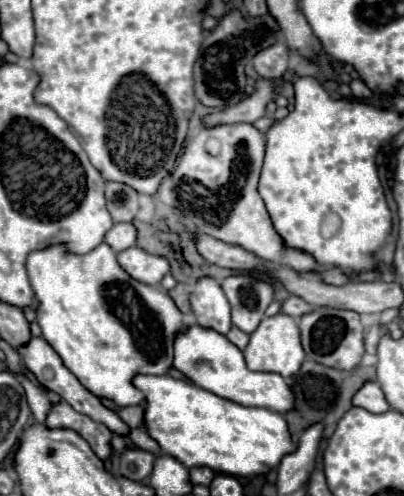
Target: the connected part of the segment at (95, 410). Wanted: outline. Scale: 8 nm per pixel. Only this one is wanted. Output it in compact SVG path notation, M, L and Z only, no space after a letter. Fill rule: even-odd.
M31 337L31 341L29 341L27 345L23 345L23 349L17 349L17 353L21 355L25 367L37 377L37 381L39 381L41 387L45 387L45 389L61 395L61 399L65 399L75 411L79 411L79 413L83 413L83 415L89 415L91 419L107 425L113 433L121 433L121 435L127 435L127 433L129 433L129 427L119 419L119 415L113 413L111 409L103 407L101 401L99 401L99 397L95 397L93 393L89 393L89 391L77 381L77 377L63 365L61 357L51 349L51 345L49 345L43 337Z

